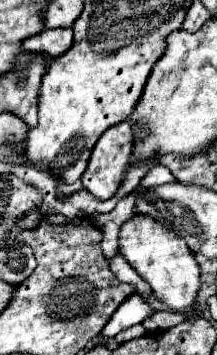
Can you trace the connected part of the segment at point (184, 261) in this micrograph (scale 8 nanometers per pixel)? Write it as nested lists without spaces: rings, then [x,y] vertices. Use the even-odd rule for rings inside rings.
[[[134,215],[120,231],[120,253],[152,287],[152,293],[160,303],[178,313],[188,313],[194,309],[200,289],[200,265],[182,237],[174,235],[166,227],[160,227],[158,221],[146,215]]]

